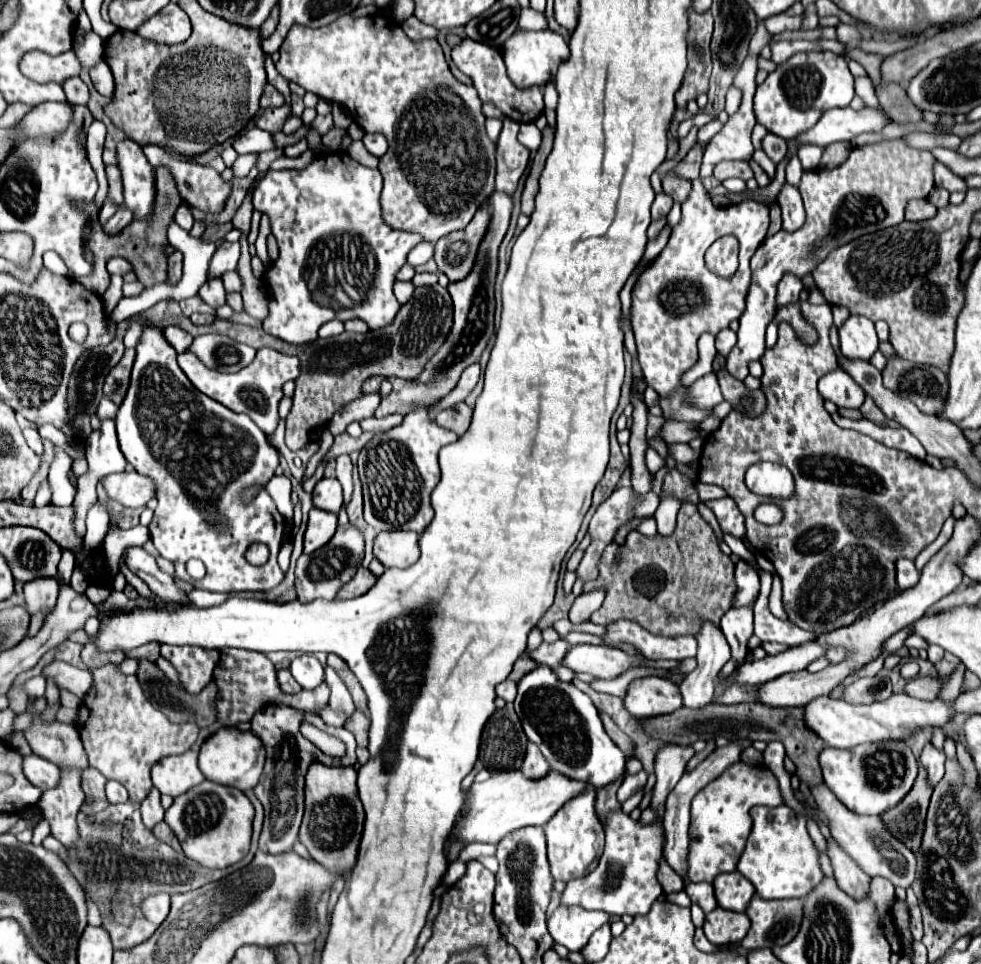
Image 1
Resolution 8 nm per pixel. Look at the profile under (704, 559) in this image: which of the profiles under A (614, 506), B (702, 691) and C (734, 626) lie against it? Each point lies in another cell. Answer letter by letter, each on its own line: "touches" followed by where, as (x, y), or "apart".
A: touches (599, 563)
B: touches (705, 620)
C: touches (723, 615)

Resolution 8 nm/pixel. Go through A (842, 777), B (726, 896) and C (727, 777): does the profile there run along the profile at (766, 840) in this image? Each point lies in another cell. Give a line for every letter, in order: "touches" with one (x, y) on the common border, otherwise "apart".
A: apart
B: touches (748, 879)
C: touches (751, 827)

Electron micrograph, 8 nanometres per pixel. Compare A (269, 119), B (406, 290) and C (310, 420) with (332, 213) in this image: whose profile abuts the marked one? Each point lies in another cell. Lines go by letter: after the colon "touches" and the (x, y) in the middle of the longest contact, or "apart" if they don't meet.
A: apart
B: touches (394, 294)
C: touches (285, 340)

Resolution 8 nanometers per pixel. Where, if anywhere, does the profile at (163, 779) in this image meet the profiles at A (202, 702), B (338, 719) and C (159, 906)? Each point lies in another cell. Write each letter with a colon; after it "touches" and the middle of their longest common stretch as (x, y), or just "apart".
A: apart
B: apart
C: apart

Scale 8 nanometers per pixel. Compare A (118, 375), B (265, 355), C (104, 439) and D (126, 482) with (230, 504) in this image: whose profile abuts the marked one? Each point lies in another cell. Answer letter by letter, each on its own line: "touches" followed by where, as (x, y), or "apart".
A: touches (130, 377)
B: touches (217, 400)
C: touches (118, 442)
D: touches (149, 478)

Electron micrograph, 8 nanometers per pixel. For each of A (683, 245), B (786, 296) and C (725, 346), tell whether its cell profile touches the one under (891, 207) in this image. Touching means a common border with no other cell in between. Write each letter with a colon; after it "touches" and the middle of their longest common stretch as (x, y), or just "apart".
A: touches (750, 279)
B: touches (779, 283)
C: touches (734, 346)

